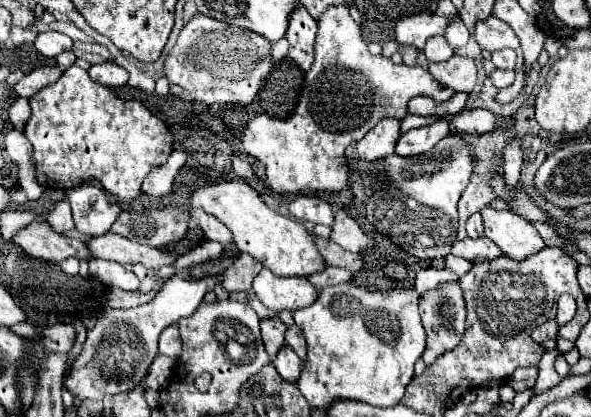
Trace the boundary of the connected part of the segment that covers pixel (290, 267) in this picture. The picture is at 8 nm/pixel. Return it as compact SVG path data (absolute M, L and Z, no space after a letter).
M228 180L198 188L190 196L190 206L202 208L204 212L216 216L230 228L234 244L240 252L248 252L278 276L310 276L318 270L324 270L326 266L302 222L294 222L292 218L270 210L260 200L258 192L244 180Z

